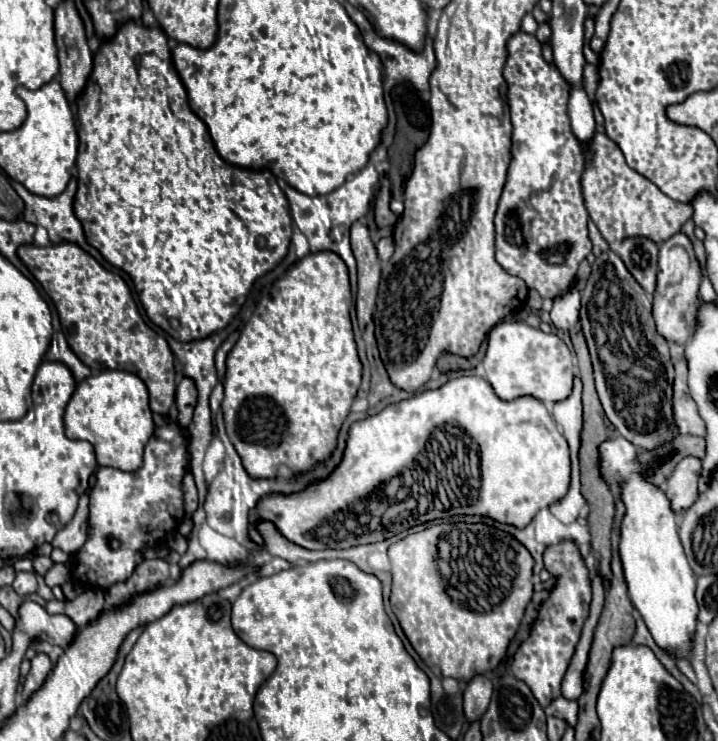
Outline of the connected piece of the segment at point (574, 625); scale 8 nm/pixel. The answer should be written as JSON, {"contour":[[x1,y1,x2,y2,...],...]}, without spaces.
{"contour":[[559,541,557,545,549,545,543,559,545,559,545,569,557,579,557,583,551,589,549,599,543,601,537,621,533,623,531,635,519,645,511,663,511,673,531,687,539,705,547,707,553,699,561,695,561,679,567,671,575,645,581,637,583,623,589,615,591,583,589,583,589,571,573,541]]}

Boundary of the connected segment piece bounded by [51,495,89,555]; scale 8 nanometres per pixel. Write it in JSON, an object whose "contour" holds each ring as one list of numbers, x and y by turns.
{"contour":[[83,495,79,499,79,507,77,507,73,519,51,541,53,547,59,547,69,555,73,555,81,549,83,541,87,539,87,505,89,505,89,497]]}

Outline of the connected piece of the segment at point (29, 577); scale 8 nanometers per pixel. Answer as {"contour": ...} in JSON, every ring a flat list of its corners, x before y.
{"contour":[[19,571,15,581,13,581,13,589,15,593,19,595,31,595,37,591,37,579,35,579,35,573,23,573]]}

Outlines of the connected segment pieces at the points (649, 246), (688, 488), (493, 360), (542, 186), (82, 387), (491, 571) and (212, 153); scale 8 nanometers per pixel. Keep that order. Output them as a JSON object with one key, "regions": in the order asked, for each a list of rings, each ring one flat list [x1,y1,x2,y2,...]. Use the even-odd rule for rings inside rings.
{"regions":[[[627,237,621,243,611,245,615,253,621,255,631,275,643,285,645,291,655,291,655,275,657,275,657,251,659,245,647,237]],[[683,457,679,465,673,469,667,481,667,497,671,499,671,507,675,513,683,513,689,509,697,499,697,479,701,473,701,459,697,457]],[[501,321,495,325,495,329,489,333,489,347,483,357,483,367,487,381,505,401,533,395,551,405,569,397,573,385,571,353,567,345,555,333,543,333,541,329,535,329,523,321]],[[517,31,507,41,507,61,503,69,507,81,507,103,513,125,511,135,511,161,507,167,507,181,499,199,495,215,495,261,511,275,521,277,529,289,539,291,541,297,559,297,573,281,579,263,591,253,591,241,587,235,589,213,581,191,581,175,585,169,583,155,567,121,567,81,553,63,547,63,541,55,541,43,535,35]],[[101,371,83,379,65,409,65,435,85,439,95,447,97,463,121,471,137,471,143,465,143,449,153,433,149,393,145,383,127,371]],[[437,523,437,525,431,525,431,527,427,527,419,533,411,533,405,539,393,543,389,547,387,555,389,555,389,561,391,561,391,575,393,575,391,609,397,615,399,623,403,627,403,633,407,635,409,643,419,653,419,657,429,667,441,667,441,673,445,677,455,677,455,679,465,679,465,681,469,681,475,673,487,673,487,671,495,669,499,665,499,661,503,659,503,655,507,651,507,645,513,639,513,635,515,635,515,631,517,631,517,627,523,619,525,607,527,607,527,603,531,601,531,595,533,595,531,573,533,573,535,561,533,561,531,553,513,535,509,535,509,533,505,533,497,527,491,527,487,523]],[[125,23,119,27,117,35,113,39,103,41,101,51,95,55,95,69,89,79,89,85,83,89,83,93,77,99,77,131,79,131,79,153,77,153,77,167,79,167,79,189,75,197,75,215,83,223,83,231,87,241,99,249,99,253,115,267,123,269,139,295,139,301,147,313,147,317,161,327,165,333,169,333,177,341,199,341,207,339,209,335,225,329,229,321,239,313,243,307,255,279,269,273,273,267,277,267,291,243,291,213,289,213,289,201,281,187,277,185,277,179,269,171,253,171,229,165,219,157,219,153,213,149,213,141,209,135,207,125,191,111,187,103,185,87,171,63,171,49,167,45,167,35,159,27,141,27,135,23],[171,319,179,321,179,329,171,327]]]}

